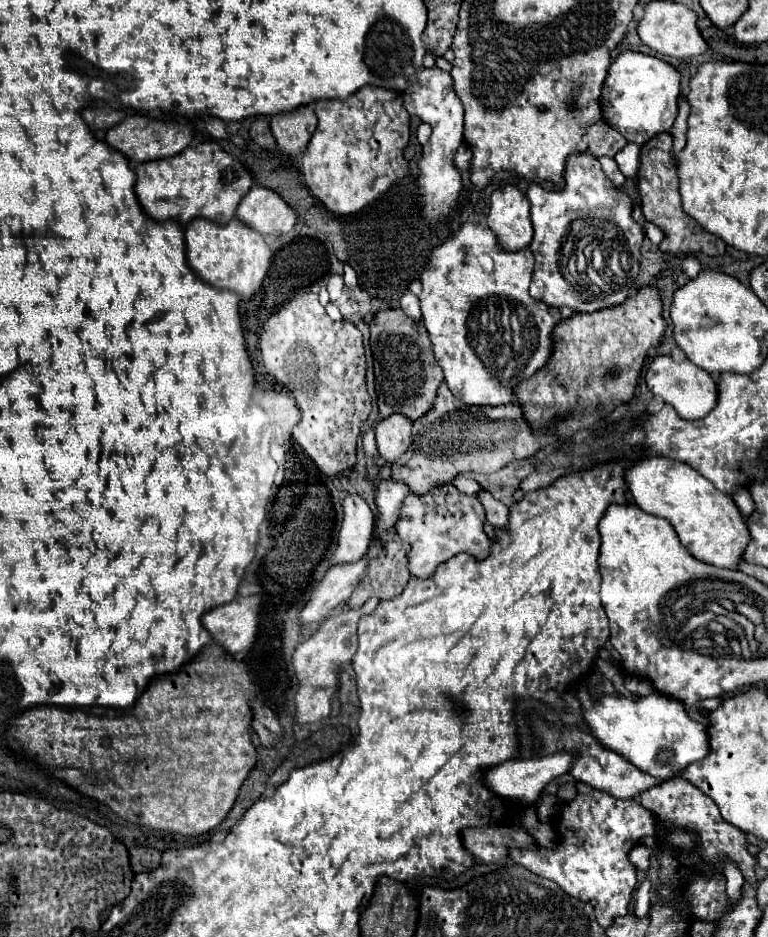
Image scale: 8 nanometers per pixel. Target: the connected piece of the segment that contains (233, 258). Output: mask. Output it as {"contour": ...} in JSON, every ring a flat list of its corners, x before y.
{"contour":[[193,219,185,229,185,243,187,261,197,277,213,287,235,291,243,299,249,299,261,287,271,267,273,251,265,243,263,235,239,219,233,219,225,225,213,223,209,219]]}

